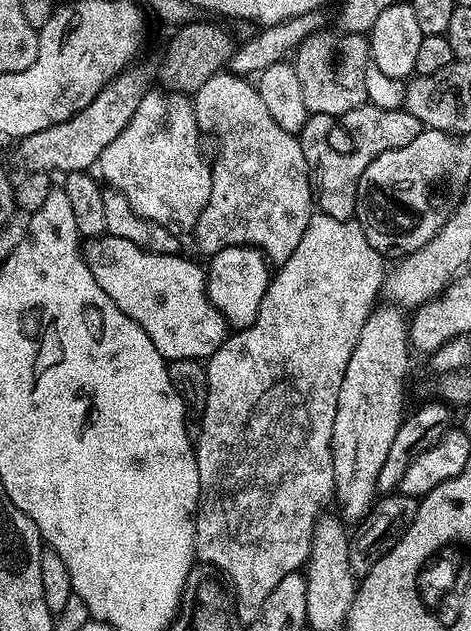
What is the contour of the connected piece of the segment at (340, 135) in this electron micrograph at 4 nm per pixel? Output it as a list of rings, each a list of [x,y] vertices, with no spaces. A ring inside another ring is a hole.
[[[364,103],[361,107],[343,114],[340,118],[328,116],[327,114],[312,113],[309,120],[305,123],[303,130],[299,134],[301,149],[307,158],[309,167],[309,182],[313,186],[316,207],[323,214],[331,218],[340,220],[354,219],[357,211],[357,183],[375,158],[387,150],[399,150],[407,146],[407,142],[415,142],[419,134],[423,131],[423,126],[415,114],[406,112],[404,107],[400,108],[377,108],[371,103]]]

